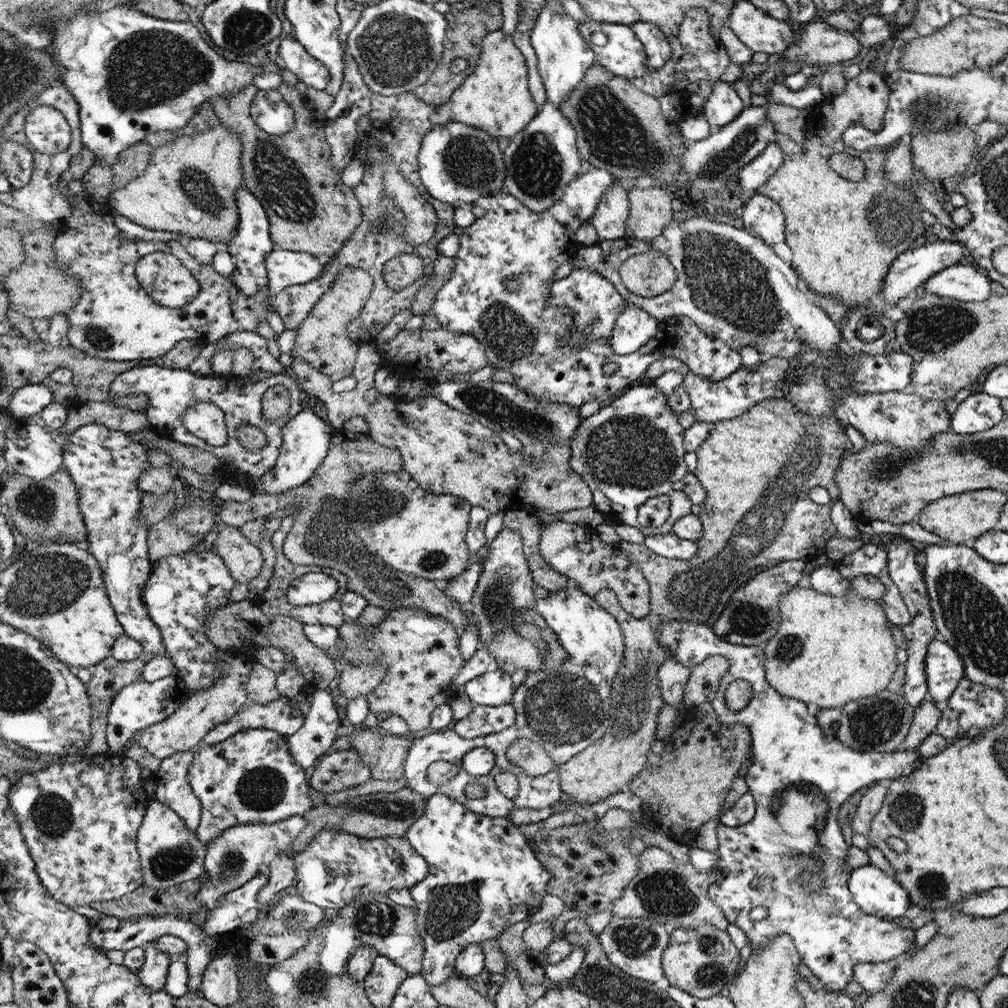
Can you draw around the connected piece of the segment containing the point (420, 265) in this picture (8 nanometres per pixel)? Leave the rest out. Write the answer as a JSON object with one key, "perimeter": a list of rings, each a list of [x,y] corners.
{"perimeter":[[[403,254],[391,258],[384,268],[387,287],[396,292],[412,286],[423,276],[425,262],[421,256]]]}

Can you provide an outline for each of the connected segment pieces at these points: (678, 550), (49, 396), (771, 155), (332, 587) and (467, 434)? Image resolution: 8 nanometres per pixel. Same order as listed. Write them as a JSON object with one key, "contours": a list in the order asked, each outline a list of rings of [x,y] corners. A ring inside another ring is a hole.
{"contours":[[[[656,534],[645,537],[645,546],[658,556],[675,560],[688,560],[698,553],[698,546],[691,540],[684,540],[676,534]]],[[[34,384],[17,391],[10,413],[14,417],[40,416],[48,406],[54,403],[56,403],[56,396],[52,388],[43,384]]],[[[772,142],[764,149],[760,156],[751,160],[738,175],[740,190],[755,190],[762,187],[764,183],[778,170],[783,163],[783,146]]],[[[309,573],[291,582],[288,601],[296,606],[322,604],[332,599],[338,592],[338,582],[322,573]]],[[[375,340],[360,344],[352,374],[357,385],[348,392],[334,392],[331,378],[302,359],[291,354],[284,359],[288,372],[301,382],[302,388],[324,402],[330,425],[335,431],[342,430],[344,421],[350,417],[366,417],[371,439],[388,448],[397,448],[403,469],[411,473],[424,489],[466,499],[472,507],[482,507],[491,516],[500,511],[522,510],[526,506],[555,515],[594,504],[592,488],[571,468],[569,442],[551,444],[545,454],[545,462],[535,466],[520,450],[512,453],[494,429],[480,424],[475,417],[460,412],[446,401],[418,390],[402,404],[392,402],[388,394],[374,388],[375,372],[384,364]]]]}

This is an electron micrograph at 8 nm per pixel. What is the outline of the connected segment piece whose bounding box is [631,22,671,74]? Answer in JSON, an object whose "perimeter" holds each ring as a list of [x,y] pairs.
{"perimeter":[[[639,22],[631,25],[639,39],[643,41],[647,51],[646,72],[656,72],[662,68],[671,55],[671,45],[665,34],[649,22]]]}

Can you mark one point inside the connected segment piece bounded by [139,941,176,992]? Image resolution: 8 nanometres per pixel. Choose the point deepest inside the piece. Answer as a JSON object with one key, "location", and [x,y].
{"location":[155,973]}

